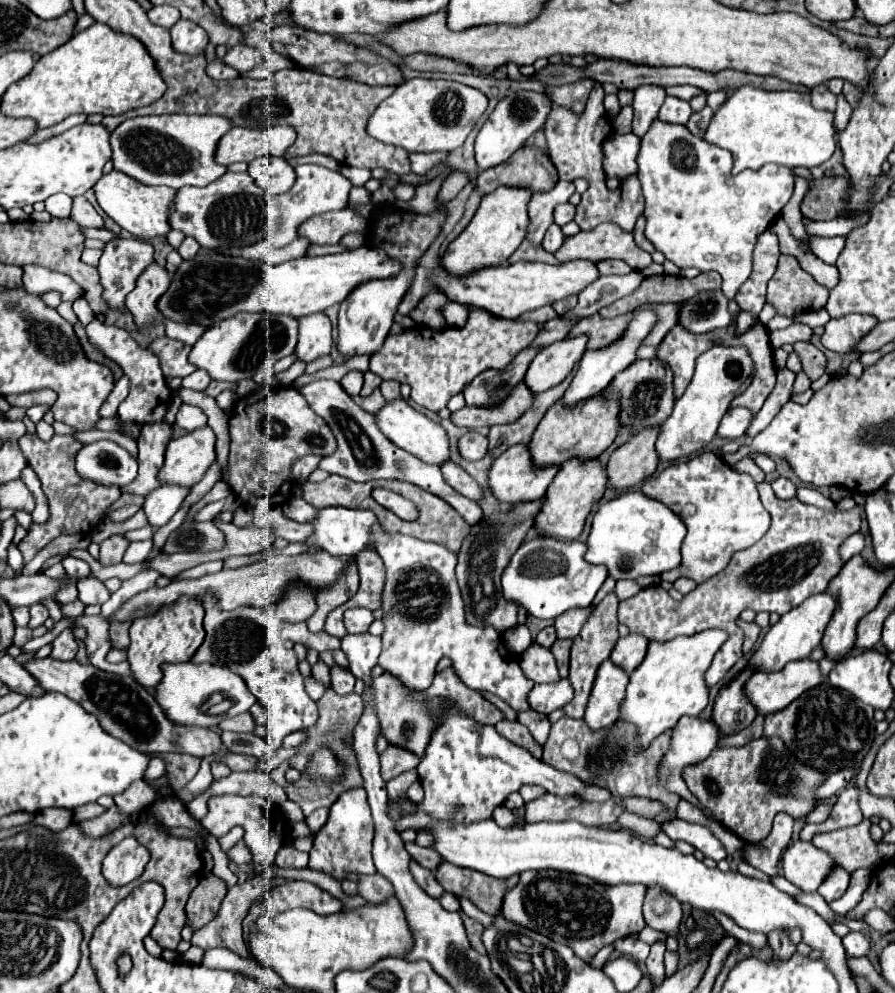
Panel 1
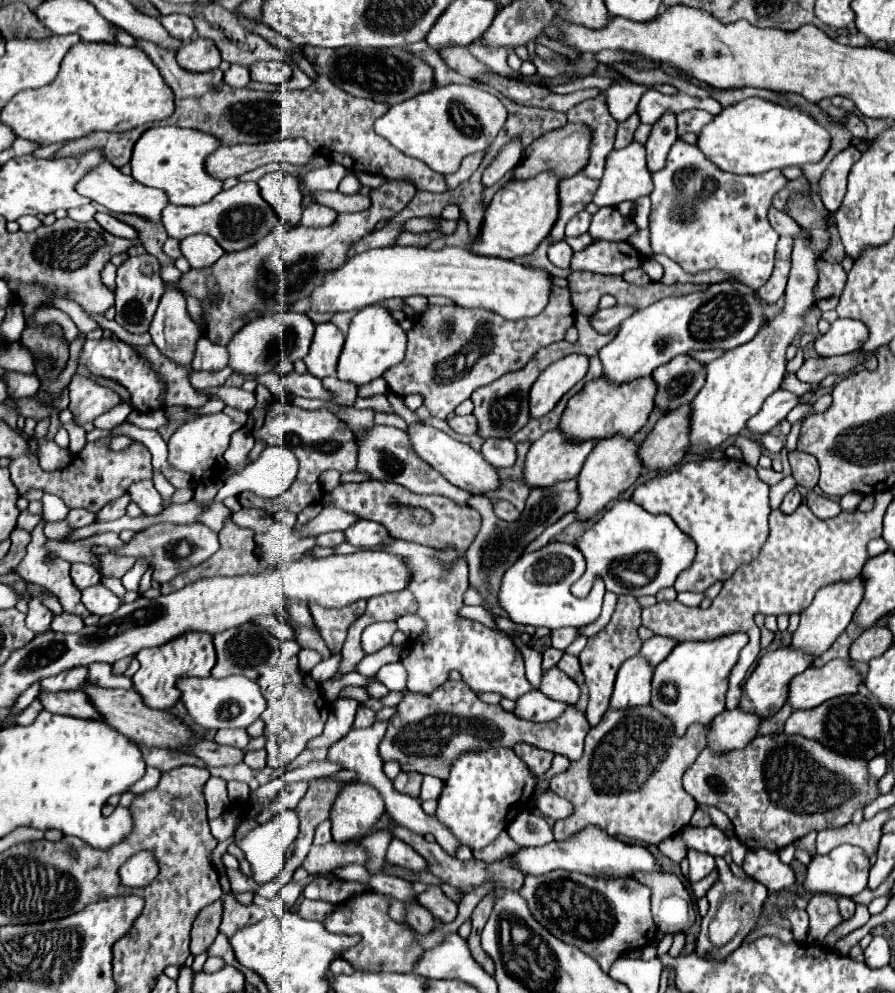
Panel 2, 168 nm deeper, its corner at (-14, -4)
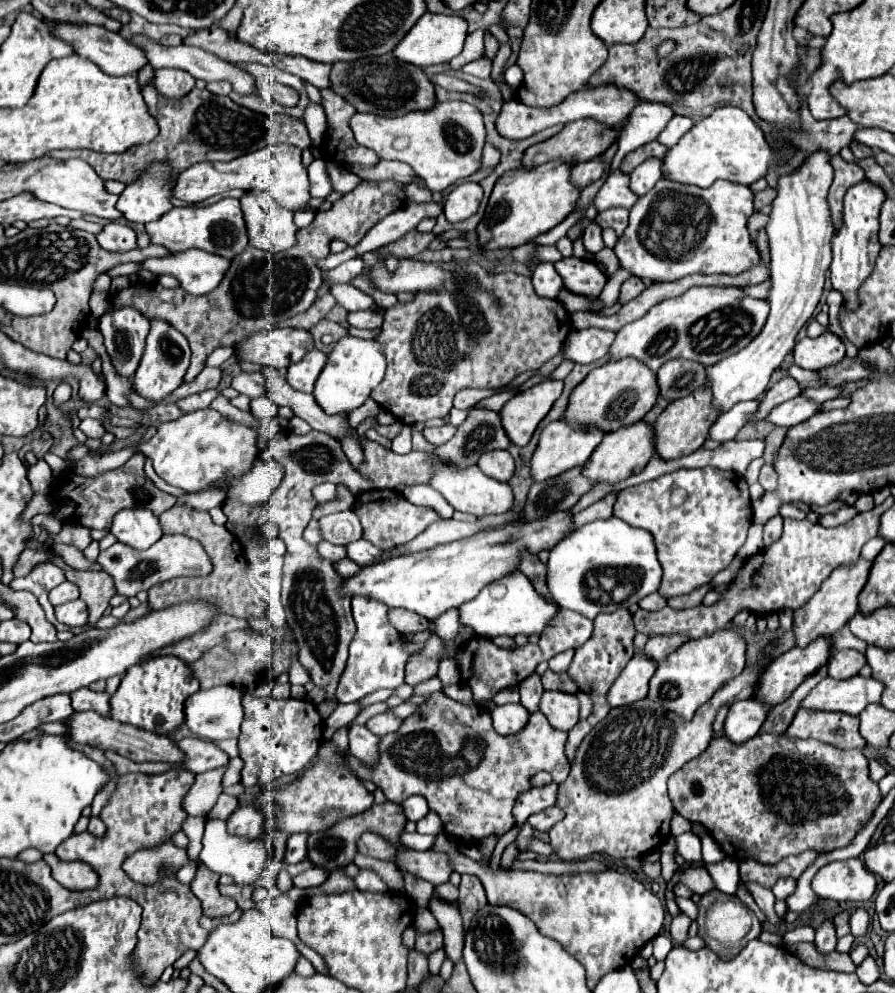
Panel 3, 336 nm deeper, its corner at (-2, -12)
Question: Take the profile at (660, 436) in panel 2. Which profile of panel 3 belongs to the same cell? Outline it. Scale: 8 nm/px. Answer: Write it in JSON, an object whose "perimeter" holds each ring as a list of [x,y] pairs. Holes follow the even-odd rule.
{"perimeter":[[[708,382],[704,386],[700,386],[696,392],[680,398],[676,402],[670,402],[654,424],[656,454],[662,458],[682,458],[686,454],[692,454],[694,450],[698,450],[704,444],[704,440],[708,438],[708,430],[718,420],[718,416],[720,416],[720,410],[712,404],[712,392],[710,392]]]}

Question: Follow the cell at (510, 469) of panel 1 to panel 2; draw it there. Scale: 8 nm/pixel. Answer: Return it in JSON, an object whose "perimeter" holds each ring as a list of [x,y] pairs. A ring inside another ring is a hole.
{"perimeter":[[[550,430],[540,440],[536,440],[526,454],[526,462],[524,462],[524,482],[526,482],[526,486],[530,486],[530,488],[550,488],[556,482],[576,478],[594,444],[596,442],[568,444],[560,430]]]}

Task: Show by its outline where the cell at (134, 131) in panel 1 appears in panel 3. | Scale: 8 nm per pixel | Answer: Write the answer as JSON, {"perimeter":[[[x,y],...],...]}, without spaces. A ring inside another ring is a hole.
{"perimeter":[[[156,162],[140,180],[126,186],[116,204],[126,220],[148,224],[172,208],[170,198],[174,188],[168,184],[168,174],[170,168],[164,162]]]}

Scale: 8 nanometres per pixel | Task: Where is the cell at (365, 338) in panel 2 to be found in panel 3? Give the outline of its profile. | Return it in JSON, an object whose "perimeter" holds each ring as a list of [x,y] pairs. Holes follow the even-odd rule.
{"perimeter":[[[344,336],[340,342],[336,342],[332,354],[328,356],[328,362],[320,372],[312,394],[326,414],[330,416],[350,414],[370,398],[372,390],[384,378],[384,370],[386,370],[384,354],[376,340],[360,340],[354,336]]]}

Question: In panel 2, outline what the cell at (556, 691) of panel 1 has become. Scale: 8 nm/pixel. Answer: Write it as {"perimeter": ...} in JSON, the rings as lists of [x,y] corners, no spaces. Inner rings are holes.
{"perimeter":[[[532,690],[532,692],[524,694],[524,698],[520,698],[516,702],[514,712],[520,718],[526,718],[526,720],[550,722],[552,718],[558,718],[564,712],[564,704],[562,702],[552,702],[552,698],[548,698],[540,690]]]}

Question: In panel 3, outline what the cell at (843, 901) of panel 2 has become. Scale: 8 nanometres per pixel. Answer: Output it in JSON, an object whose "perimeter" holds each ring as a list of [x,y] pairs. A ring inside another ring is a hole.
{"perimeter":[[[826,920],[818,930],[816,930],[816,940],[814,940],[816,948],[820,948],[820,954],[828,954],[836,948],[836,928],[832,924],[832,920]]]}

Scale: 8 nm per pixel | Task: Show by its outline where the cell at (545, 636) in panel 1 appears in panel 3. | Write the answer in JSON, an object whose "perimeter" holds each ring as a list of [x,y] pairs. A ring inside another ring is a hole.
{"perimeter":[[[532,674],[528,676],[524,682],[520,682],[520,704],[532,714],[538,712],[538,704],[540,704],[540,694],[544,692],[540,676]]]}

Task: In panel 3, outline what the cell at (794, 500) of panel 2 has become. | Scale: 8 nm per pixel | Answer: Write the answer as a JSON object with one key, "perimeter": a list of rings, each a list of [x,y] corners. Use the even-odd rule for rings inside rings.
{"perimeter":[[[774,516],[764,526],[764,548],[772,546],[782,536],[782,516]]]}

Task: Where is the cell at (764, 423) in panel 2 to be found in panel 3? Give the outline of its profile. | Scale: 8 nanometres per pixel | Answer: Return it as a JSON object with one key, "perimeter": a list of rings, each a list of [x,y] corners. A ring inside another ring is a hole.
{"perimeter":[[[796,396],[792,400],[786,400],[784,404],[776,406],[770,414],[768,414],[768,422],[776,424],[776,426],[794,426],[794,424],[800,424],[804,420],[808,420],[810,416],[814,416],[816,412],[822,410],[822,404],[806,398],[806,396]]]}

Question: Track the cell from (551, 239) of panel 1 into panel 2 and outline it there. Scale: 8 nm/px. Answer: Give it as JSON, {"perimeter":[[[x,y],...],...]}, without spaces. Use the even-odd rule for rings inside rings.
{"perimeter":[[[562,240],[562,242],[554,242],[548,248],[548,258],[552,264],[560,266],[560,268],[568,268],[570,266],[570,258],[572,258],[572,248]]]}

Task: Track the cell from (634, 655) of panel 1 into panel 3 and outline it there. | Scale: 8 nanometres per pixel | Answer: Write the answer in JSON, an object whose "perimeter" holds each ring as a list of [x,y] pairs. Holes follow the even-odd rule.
{"perimeter":[[[664,634],[664,636],[652,636],[648,640],[648,644],[644,646],[644,654],[650,656],[656,662],[662,662],[668,654],[672,654],[674,650],[678,650],[688,638],[684,638],[684,634]]]}

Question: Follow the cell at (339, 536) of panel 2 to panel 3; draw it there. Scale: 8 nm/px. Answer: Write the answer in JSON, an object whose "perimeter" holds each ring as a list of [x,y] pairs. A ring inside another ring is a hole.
{"perimeter":[[[320,542],[318,552],[320,552],[320,556],[324,556],[330,562],[340,562],[342,558],[348,556],[344,546],[336,546],[336,544],[330,544],[330,542]]]}

